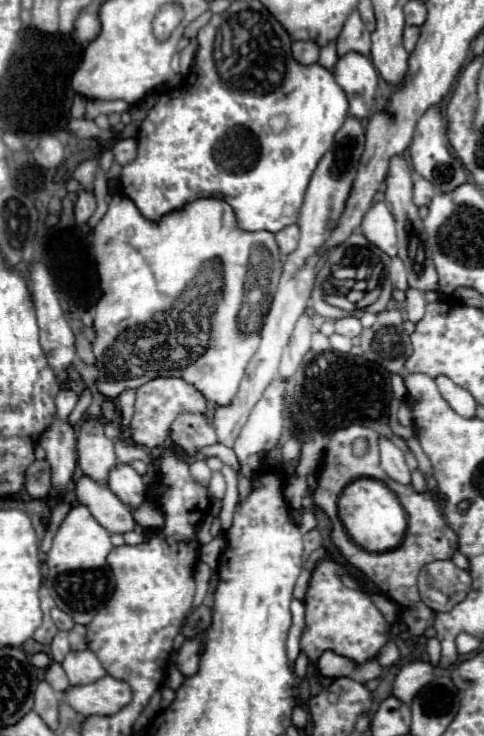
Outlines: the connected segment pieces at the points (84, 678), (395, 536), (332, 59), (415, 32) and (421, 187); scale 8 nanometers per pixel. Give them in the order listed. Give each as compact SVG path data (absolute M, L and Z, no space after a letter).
M91 650L69 652L69 656L63 660L63 668L69 676L71 686L91 684L91 682L95 682L107 674L101 660Z
M357 478L339 496L337 502L339 518L351 536L351 540L361 546L369 548L369 552L383 552L389 548L395 548L399 540L405 536L405 510L401 504L397 504L397 496L381 484L381 480L375 478Z
M331 42L331 44L327 44L327 46L321 48L321 54L319 54L319 62L317 64L333 72L335 62L337 62L337 50L335 50L335 42Z
M407 26L403 30L403 46L405 46L405 50L411 52L415 48L417 40L419 40L419 26Z
M415 178L415 188L413 188L413 196L415 196L415 204L417 206L427 206L431 202L431 198L435 196L435 188L429 180L425 178Z

